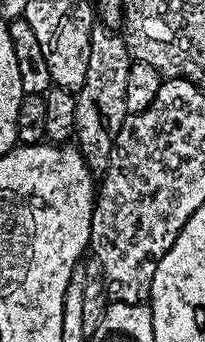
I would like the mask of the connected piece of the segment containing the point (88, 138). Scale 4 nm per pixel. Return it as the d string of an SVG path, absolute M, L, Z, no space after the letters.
M94 23L91 50L87 54L87 78L83 78L83 86L75 94L75 147L94 174L103 174L111 162L113 143L127 115L127 70L131 70L134 62L120 31Z

